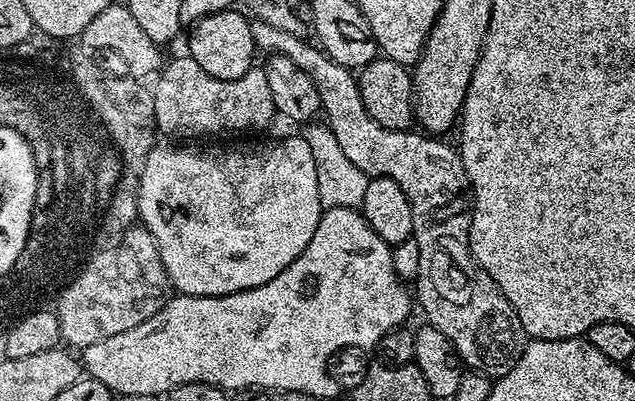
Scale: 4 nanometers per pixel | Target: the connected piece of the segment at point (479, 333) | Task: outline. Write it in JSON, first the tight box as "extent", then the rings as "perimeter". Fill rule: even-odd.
{"extent":[253,21,527,380],"perimeter":[[[254,21],[253,39],[257,45],[257,50],[263,52],[273,51],[283,56],[287,56],[299,68],[303,68],[303,72],[307,72],[307,76],[311,76],[311,84],[315,84],[315,92],[319,92],[319,100],[321,101],[321,114],[324,121],[327,123],[329,130],[335,136],[336,142],[339,143],[339,148],[343,148],[343,156],[347,156],[347,160],[351,160],[351,164],[355,164],[355,168],[362,170],[364,174],[370,178],[390,178],[395,180],[395,184],[399,184],[399,188],[403,188],[403,196],[407,196],[407,200],[411,204],[411,216],[413,217],[413,239],[415,244],[419,244],[419,272],[415,279],[415,287],[417,286],[417,294],[415,290],[415,298],[421,301],[421,310],[425,313],[424,321],[436,328],[439,332],[443,332],[443,336],[447,336],[447,340],[451,340],[451,344],[455,348],[455,352],[461,358],[462,363],[466,367],[469,366],[473,370],[478,370],[481,374],[486,374],[489,380],[502,378],[507,372],[511,372],[511,368],[515,364],[515,360],[519,360],[522,350],[525,349],[527,341],[526,335],[523,333],[519,324],[519,316],[515,312],[515,308],[511,308],[511,304],[507,300],[507,296],[503,296],[503,292],[499,292],[499,288],[495,284],[495,280],[491,280],[491,276],[487,276],[487,272],[483,272],[483,268],[478,262],[473,259],[473,254],[469,250],[469,225],[473,219],[473,199],[471,197],[471,187],[469,185],[469,177],[461,163],[460,153],[456,149],[453,150],[437,136],[428,136],[423,132],[416,132],[412,129],[407,130],[388,130],[383,128],[383,124],[379,124],[375,120],[371,120],[371,116],[363,108],[363,100],[359,96],[359,88],[357,87],[357,79],[354,71],[348,66],[340,66],[335,64],[335,60],[331,60],[325,55],[325,51],[318,48],[312,41],[305,41],[302,37],[287,32],[279,32],[279,28],[271,28],[271,24],[263,24],[262,22]]]}

